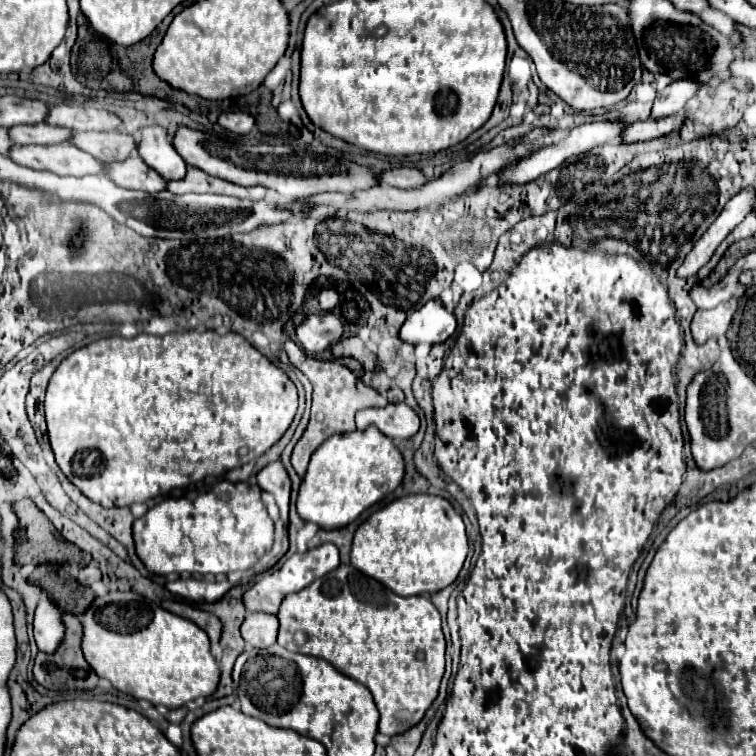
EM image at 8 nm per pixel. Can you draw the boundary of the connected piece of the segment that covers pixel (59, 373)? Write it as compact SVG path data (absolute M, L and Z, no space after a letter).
M184 331L184 333L168 333L164 337L140 333L138 337L132 337L132 339L112 335L112 337L92 341L90 345L84 345L76 349L74 353L70 353L58 365L58 369L50 377L46 399L44 399L48 437L50 437L50 445L52 445L58 467L68 477L68 481L74 483L82 491L82 495L86 495L90 501L102 507L130 507L132 503L144 503L161 493L169 493L175 488L186 487L188 483L194 483L194 481L203 481L208 475L220 477L234 467L256 461L286 433L286 429L290 427L296 415L297 408L297 389L280 367L270 363L244 337L236 333L218 335L214 331L204 331L204 333Z

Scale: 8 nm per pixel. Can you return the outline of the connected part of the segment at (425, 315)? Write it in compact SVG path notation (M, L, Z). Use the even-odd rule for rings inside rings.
M428 301L418 313L408 315L400 329L400 339L418 345L418 343L444 343L456 329L454 313L448 313L438 301Z

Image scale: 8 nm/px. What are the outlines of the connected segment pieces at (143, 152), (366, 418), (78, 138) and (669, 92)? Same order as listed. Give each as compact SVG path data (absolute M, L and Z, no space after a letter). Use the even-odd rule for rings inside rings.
M144 127L138 141L138 153L148 167L158 171L166 181L186 175L186 161L174 151L172 139L164 127Z
M398 403L398 405L372 407L372 409L358 411L356 425L358 429L366 429L368 425L374 425L392 441L402 441L416 435L420 427L420 419L416 411L410 409L406 403Z
M122 131L74 133L74 139L70 139L70 143L100 161L122 161L136 153L136 139Z
M684 77L674 83L670 83L654 101L652 117L666 117L666 115L678 115L686 109L688 101L698 93L700 83L694 77Z

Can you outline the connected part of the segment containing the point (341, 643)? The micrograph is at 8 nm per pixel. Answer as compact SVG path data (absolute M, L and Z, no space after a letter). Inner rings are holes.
M340 565L322 579L316 579L310 587L286 595L277 618L278 645L294 653L324 659L346 677L352 677L370 689L374 703L380 711L380 733L384 735L400 735L410 727L418 725L438 695L440 679L444 675L446 639L442 633L440 613L426 597L400 597L376 579L356 571L352 565ZM296 627L308 633L308 643L302 647L296 647L292 643L292 633L296 631Z

